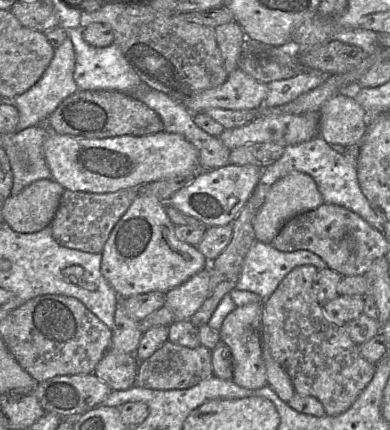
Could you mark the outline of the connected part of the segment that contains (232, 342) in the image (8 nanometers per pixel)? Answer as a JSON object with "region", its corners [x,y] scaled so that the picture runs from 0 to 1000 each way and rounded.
{"region":[[[669,705],[605,712],[559,767],[567,793],[590,809],[597,830],[597,888],[633,905],[664,905],[687,893],[672,826],[669,726]]]}

